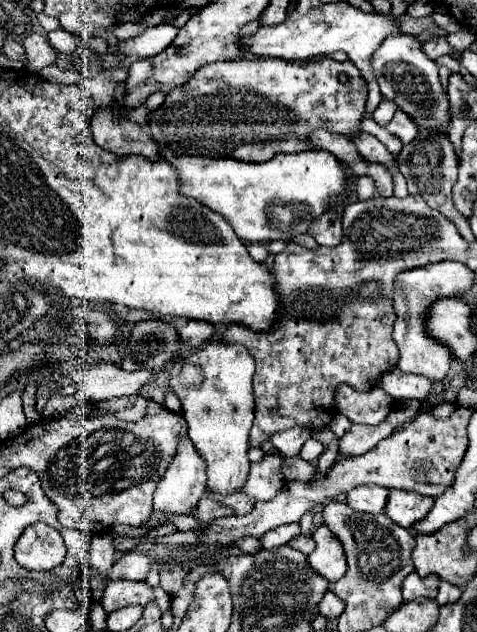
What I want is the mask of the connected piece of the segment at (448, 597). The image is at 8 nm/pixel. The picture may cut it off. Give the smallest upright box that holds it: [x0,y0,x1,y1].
[437,581,461,605]

